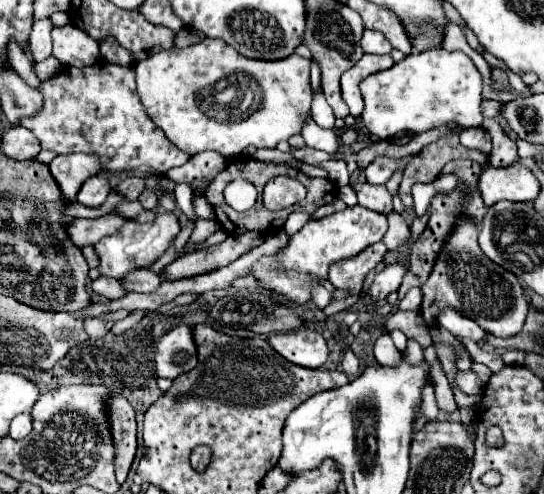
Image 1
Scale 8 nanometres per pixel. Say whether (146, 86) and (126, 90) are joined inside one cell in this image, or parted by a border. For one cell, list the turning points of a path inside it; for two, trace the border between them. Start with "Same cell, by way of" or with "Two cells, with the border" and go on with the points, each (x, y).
Two cells, with the border (134, 65), (137, 98), (140, 98), (141, 106), (144, 106), (148, 117), (155, 121), (155, 124), (164, 132), (164, 135), (178, 149), (188, 154)

